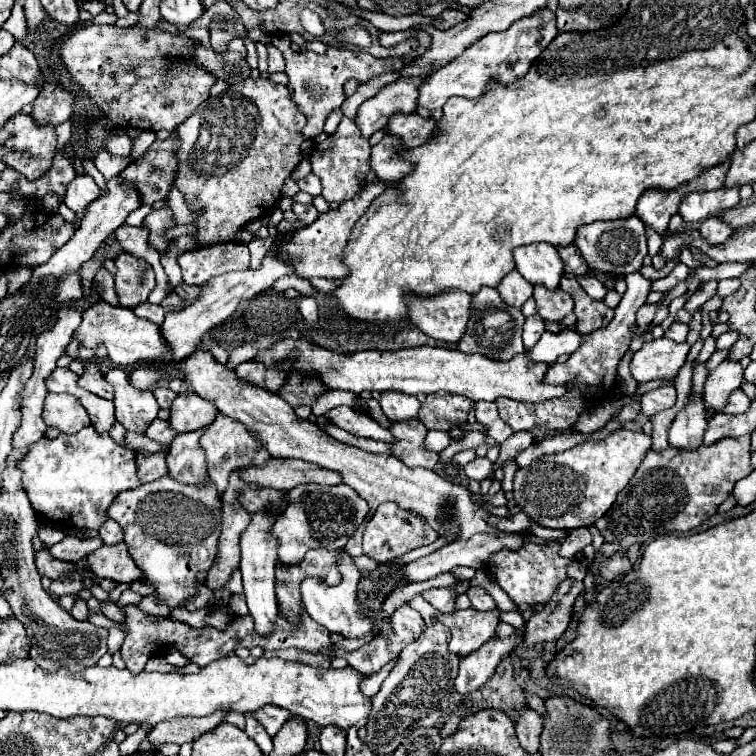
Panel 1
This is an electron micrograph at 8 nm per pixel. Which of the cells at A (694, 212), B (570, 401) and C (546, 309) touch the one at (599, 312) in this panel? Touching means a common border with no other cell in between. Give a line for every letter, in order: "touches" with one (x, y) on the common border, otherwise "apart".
A: apart
B: touches (603, 326)
C: touches (570, 296)

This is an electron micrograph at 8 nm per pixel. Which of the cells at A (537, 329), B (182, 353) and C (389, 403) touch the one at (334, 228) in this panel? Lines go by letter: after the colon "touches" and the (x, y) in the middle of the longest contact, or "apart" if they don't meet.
A: apart
B: touches (284, 261)
C: apart

